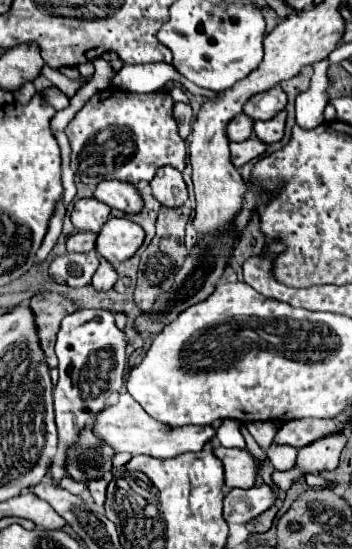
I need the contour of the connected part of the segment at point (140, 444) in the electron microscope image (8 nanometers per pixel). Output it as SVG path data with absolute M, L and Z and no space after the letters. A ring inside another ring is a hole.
M124 393L120 395L120 401L116 405L98 413L96 423L94 423L94 433L98 433L98 437L102 437L106 445L114 447L116 453L128 451L134 455L142 453L150 457L168 459L186 451L202 451L202 447L214 439L216 429L212 425L204 425L204 427L202 425L182 425L182 427L162 425L160 421L146 415L146 411L132 399L132 395Z

